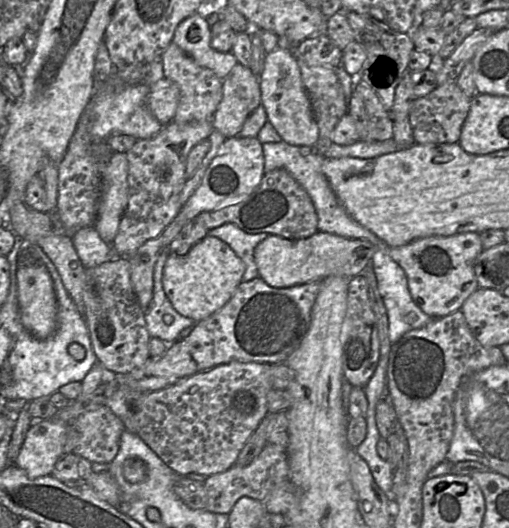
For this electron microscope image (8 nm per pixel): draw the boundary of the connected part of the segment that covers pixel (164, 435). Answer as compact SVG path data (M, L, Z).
M232 361L198 372L164 389L143 394L133 402L136 434L180 475L197 473L209 477L225 472L236 464L245 444L270 413L267 396L273 388L271 369L269 364Z

